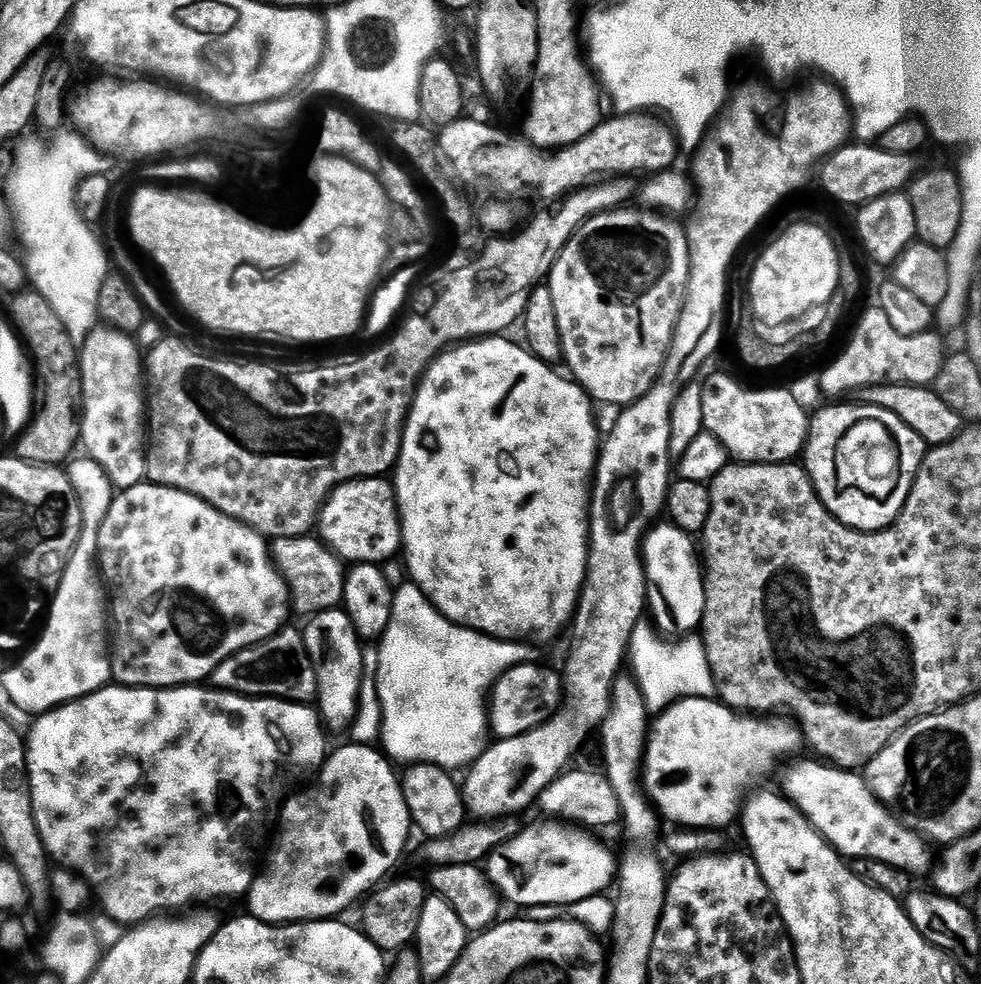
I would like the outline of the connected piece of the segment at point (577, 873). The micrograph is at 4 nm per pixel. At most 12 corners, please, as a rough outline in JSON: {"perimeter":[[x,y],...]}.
{"perimeter":[[544,822],[486,861],[520,908],[601,895],[618,860],[595,835]]}

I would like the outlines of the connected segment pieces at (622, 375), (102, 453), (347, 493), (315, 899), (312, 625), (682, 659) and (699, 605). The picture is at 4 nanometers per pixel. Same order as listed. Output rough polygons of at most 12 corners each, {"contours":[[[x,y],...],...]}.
{"contours":[[[589,216],[546,283],[567,371],[641,400],[688,293],[688,233]],[[129,333],[78,348],[82,448],[113,489],[146,480],[146,368]],[[393,481],[333,488],[318,536],[344,562],[402,548]],[[347,742],[285,799],[246,897],[339,917],[413,831],[393,761]],[[348,613],[303,625],[316,671],[318,711],[351,725],[364,648]],[[637,624],[630,668],[649,709],[715,697],[703,639]],[[671,522],[642,540],[646,580],[692,634],[704,622],[693,537]]]}

